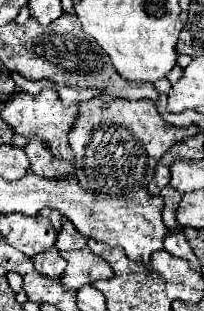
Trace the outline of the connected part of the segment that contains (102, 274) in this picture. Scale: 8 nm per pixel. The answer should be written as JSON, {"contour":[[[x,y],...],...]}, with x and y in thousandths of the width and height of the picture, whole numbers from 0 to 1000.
{"contour":[[[422,791],[392,797],[392,804],[353,804],[353,810],[294,810],[294,823],[333,842],[314,887],[294,900],[314,926],[382,932],[392,920],[451,913],[471,900],[549,894],[539,849],[510,842],[500,830],[480,830]]]}

